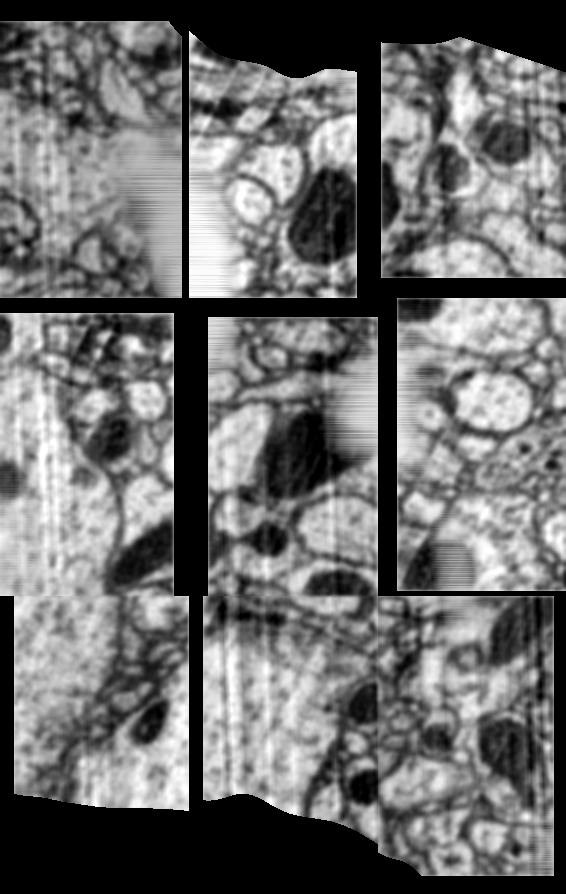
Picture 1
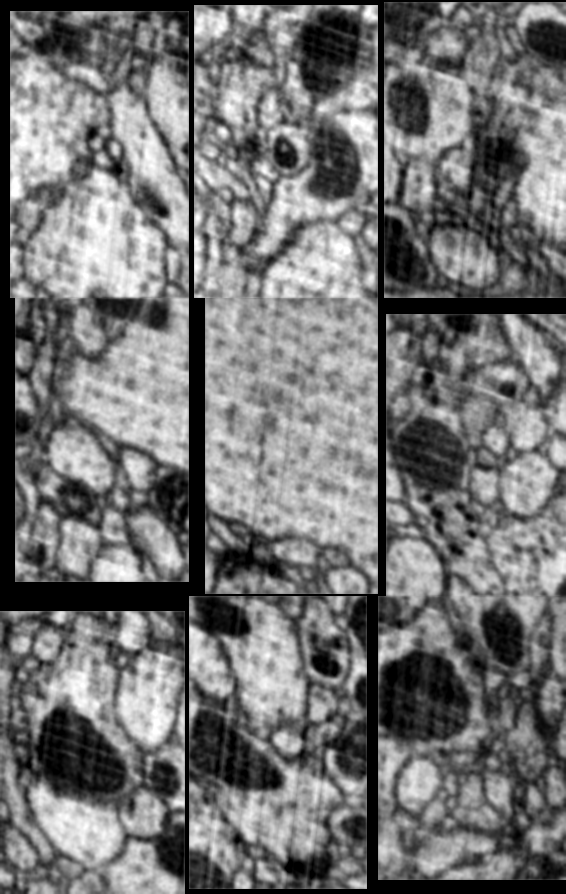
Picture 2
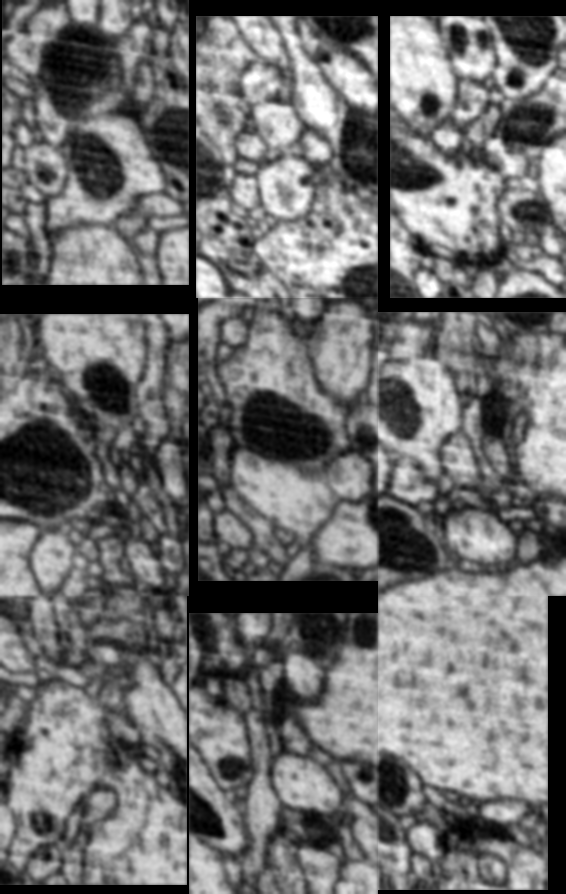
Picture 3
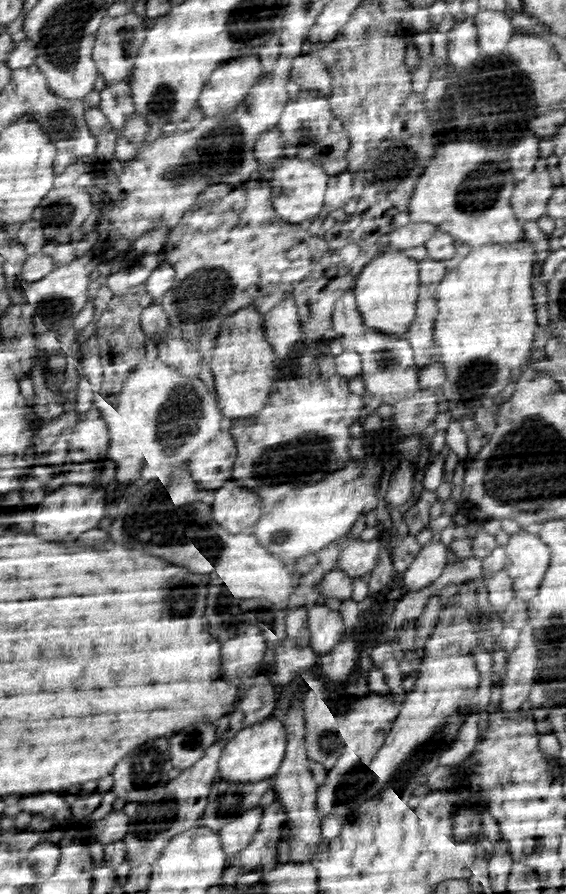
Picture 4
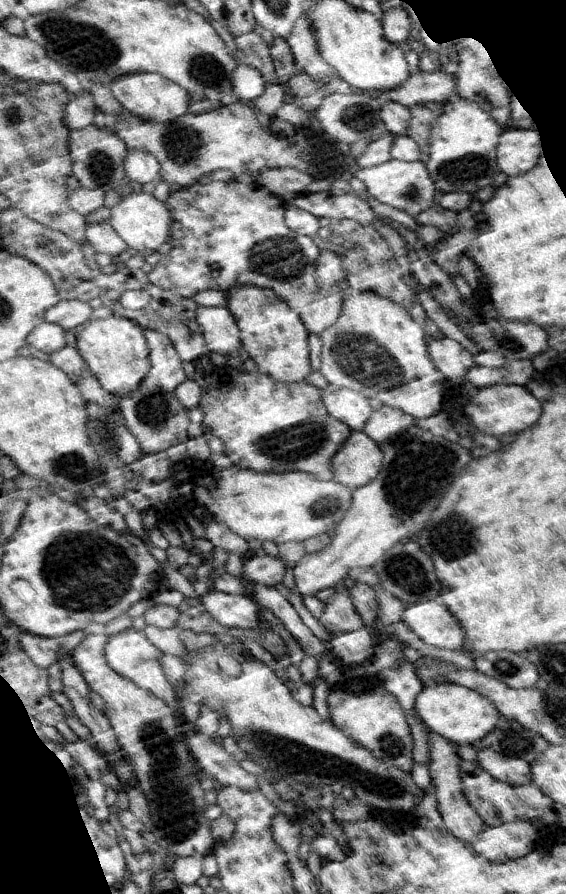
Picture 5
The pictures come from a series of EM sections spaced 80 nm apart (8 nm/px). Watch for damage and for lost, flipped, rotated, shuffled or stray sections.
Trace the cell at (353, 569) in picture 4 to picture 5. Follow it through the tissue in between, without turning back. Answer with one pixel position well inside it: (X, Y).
(268, 569)

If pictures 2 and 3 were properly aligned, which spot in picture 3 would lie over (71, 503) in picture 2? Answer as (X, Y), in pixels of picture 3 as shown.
(308, 832)

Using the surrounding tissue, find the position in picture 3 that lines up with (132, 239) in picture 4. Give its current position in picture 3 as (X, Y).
(456, 241)

